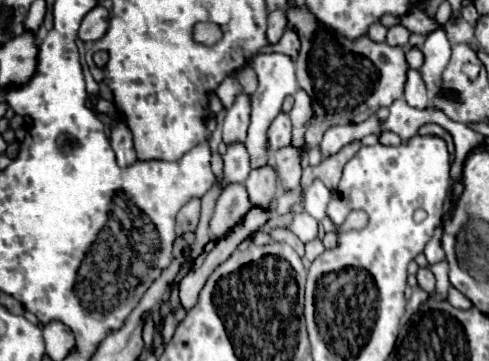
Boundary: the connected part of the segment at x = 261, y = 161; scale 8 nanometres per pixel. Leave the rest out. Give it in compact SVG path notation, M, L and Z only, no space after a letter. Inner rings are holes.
M276 52L258 54L250 62L250 66L258 74L258 90L252 94L252 116L250 116L250 128L248 128L244 146L250 156L250 168L262 168L268 164L268 158L270 158L268 156L268 126L280 114L284 98L288 94L296 92L298 82L296 82L296 74L294 74L294 62L292 62L292 58L288 58L284 54L276 54Z

